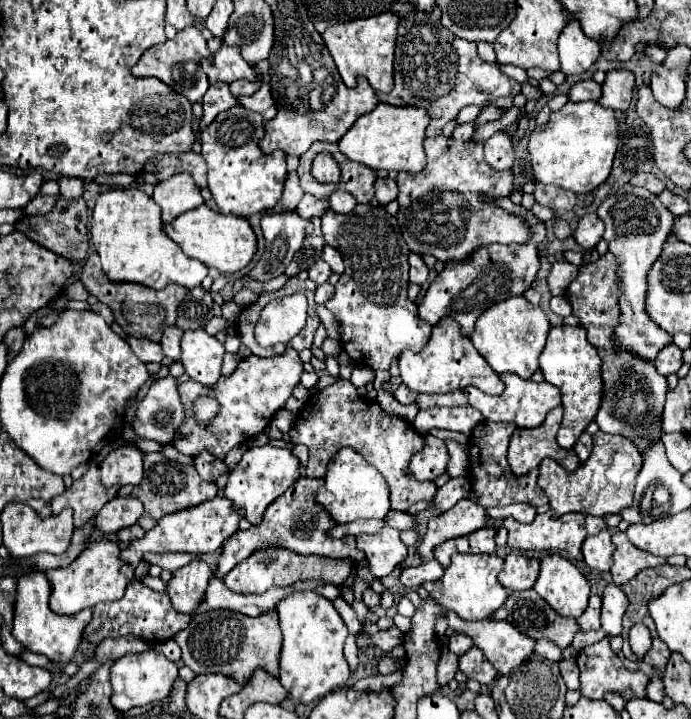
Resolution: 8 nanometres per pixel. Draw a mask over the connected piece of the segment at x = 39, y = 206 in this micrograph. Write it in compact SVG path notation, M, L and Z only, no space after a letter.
M38 194L34 200L30 200L30 202L22 208L22 212L24 212L26 216L46 214L46 212L52 210L52 206L54 206L56 200L58 200L58 196L42 196L42 194Z

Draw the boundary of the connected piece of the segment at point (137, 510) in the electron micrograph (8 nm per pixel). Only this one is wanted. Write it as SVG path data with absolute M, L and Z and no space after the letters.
M128 496L128 498L114 498L110 500L102 512L98 512L96 516L96 528L102 534L112 534L118 532L122 528L134 526L138 522L138 518L142 516L142 504L140 500Z

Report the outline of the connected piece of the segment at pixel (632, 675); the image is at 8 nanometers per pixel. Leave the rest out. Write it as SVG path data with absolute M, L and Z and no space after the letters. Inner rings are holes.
M604 638L596 644L596 656L586 656L586 682L582 696L600 700L606 692L620 692L628 702L646 696L648 678L644 672L630 672Z

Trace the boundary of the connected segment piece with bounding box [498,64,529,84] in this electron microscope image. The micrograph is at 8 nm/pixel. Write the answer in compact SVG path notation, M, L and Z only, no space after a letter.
M498 64L498 66L500 66L500 70L502 70L502 72L504 72L506 75L510 76L511 78L513 78L520 84L526 83L529 80L527 72L524 69L515 67L513 65Z

